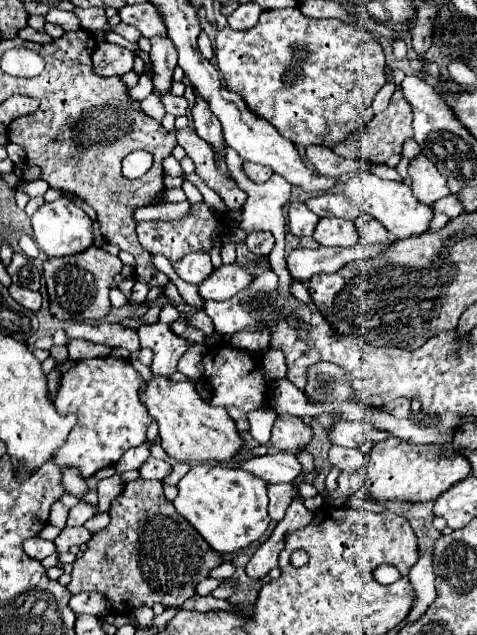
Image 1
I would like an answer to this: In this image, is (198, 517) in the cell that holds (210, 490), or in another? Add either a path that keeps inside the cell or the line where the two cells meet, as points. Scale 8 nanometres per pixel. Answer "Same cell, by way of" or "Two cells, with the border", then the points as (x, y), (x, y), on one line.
Same cell, by way of (190, 503), (193, 517)

